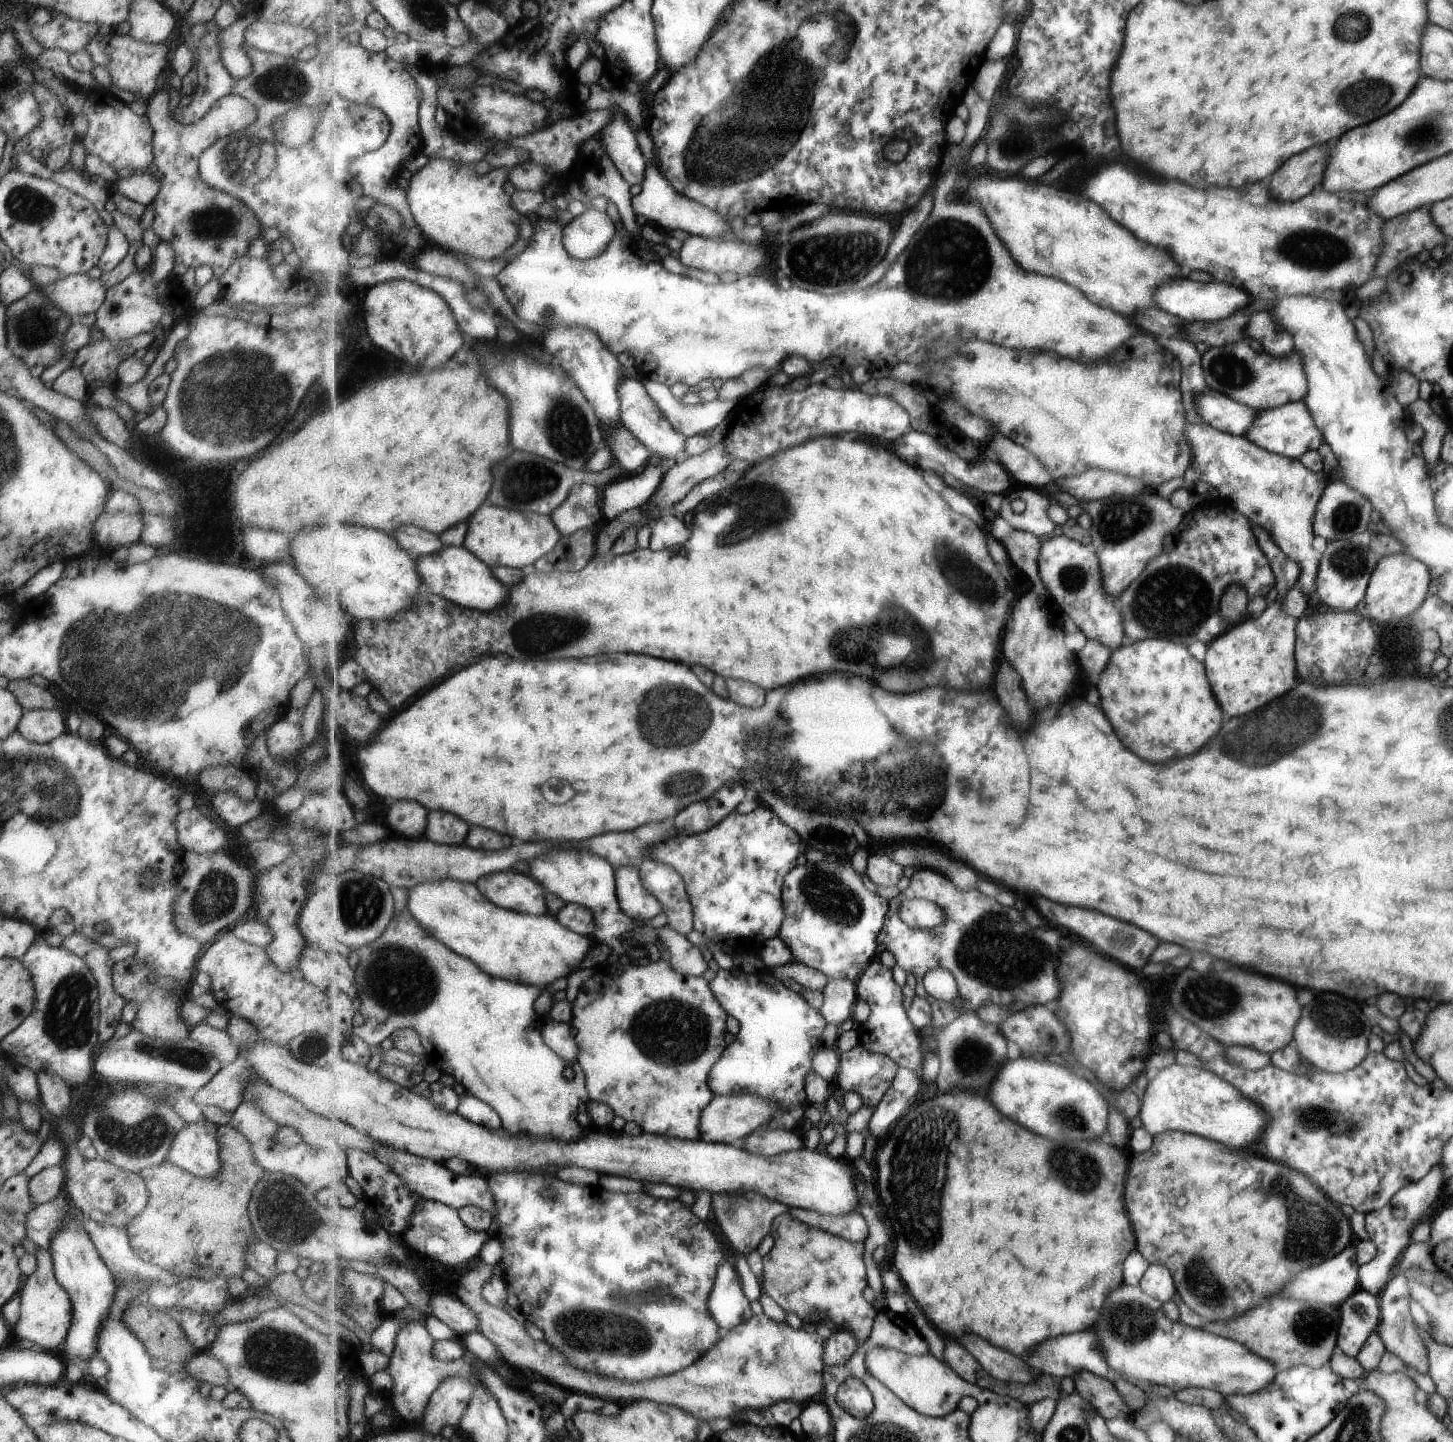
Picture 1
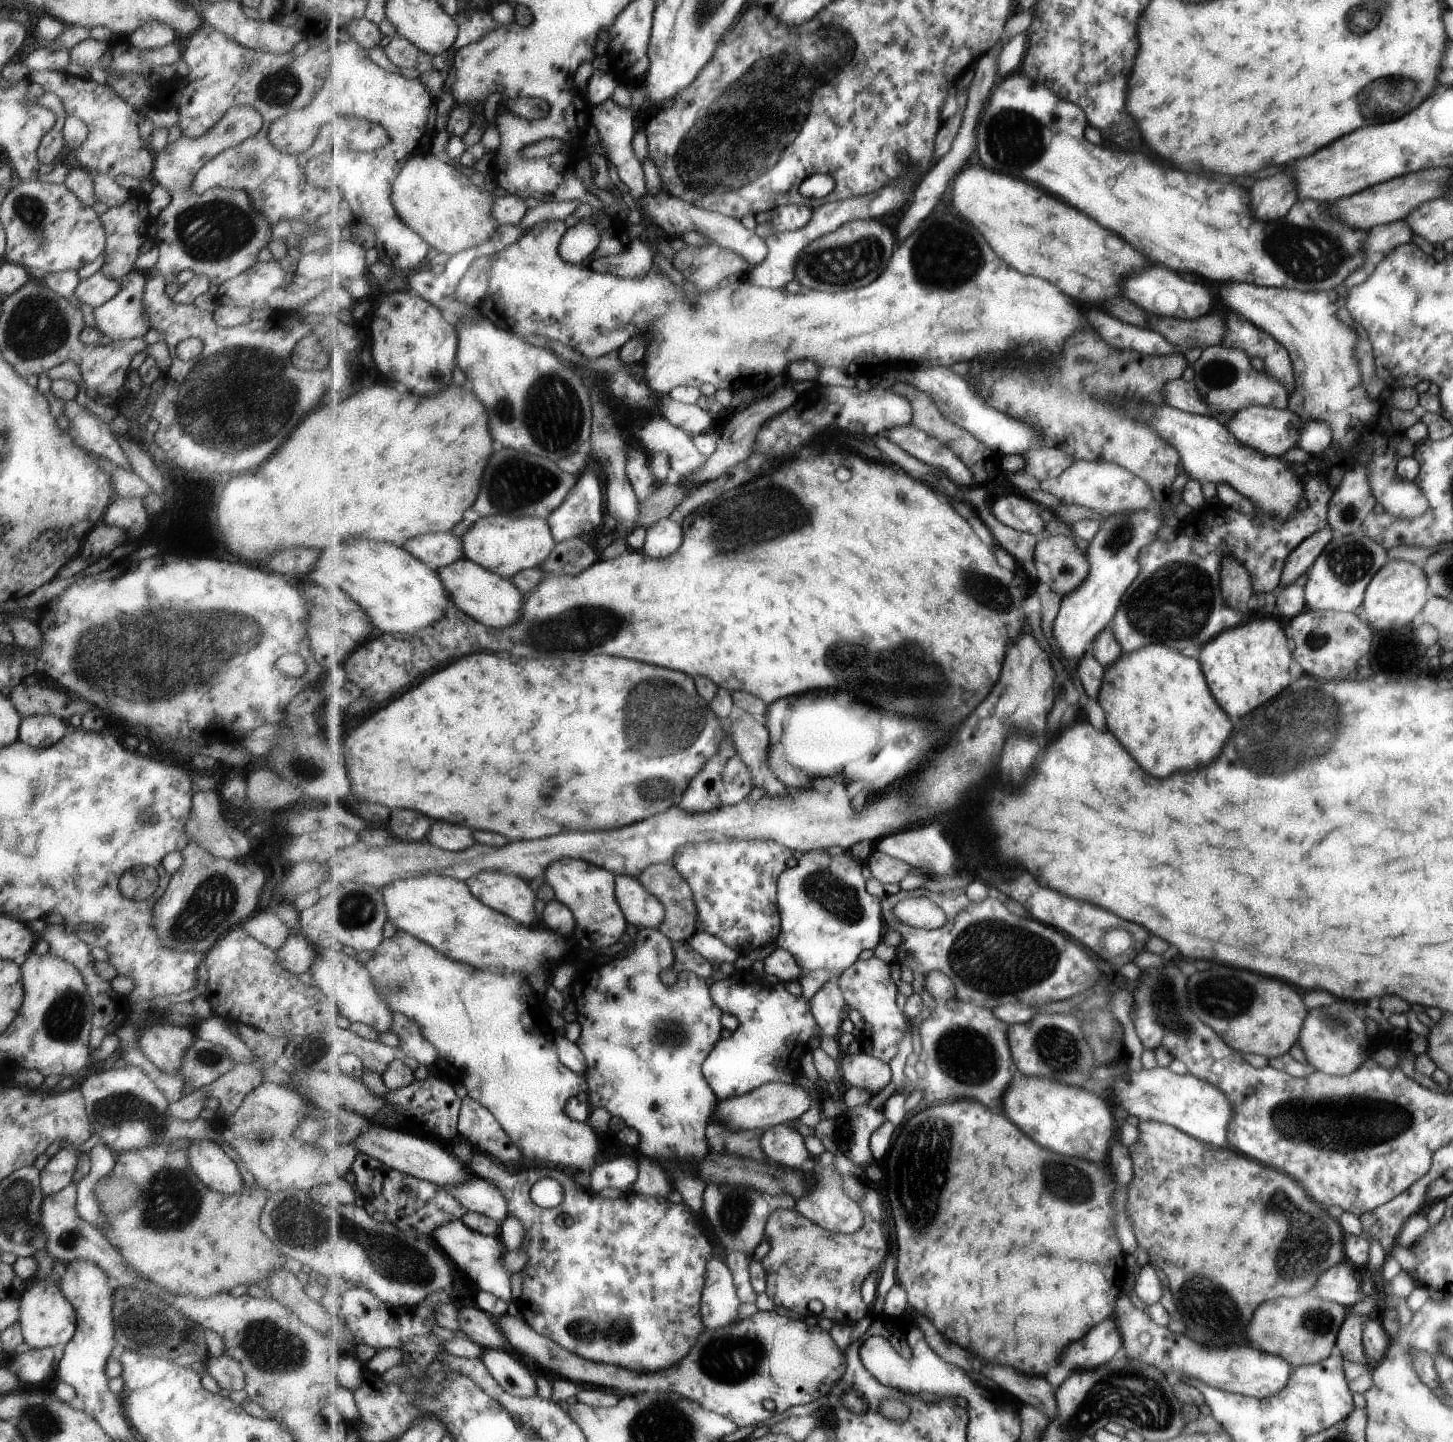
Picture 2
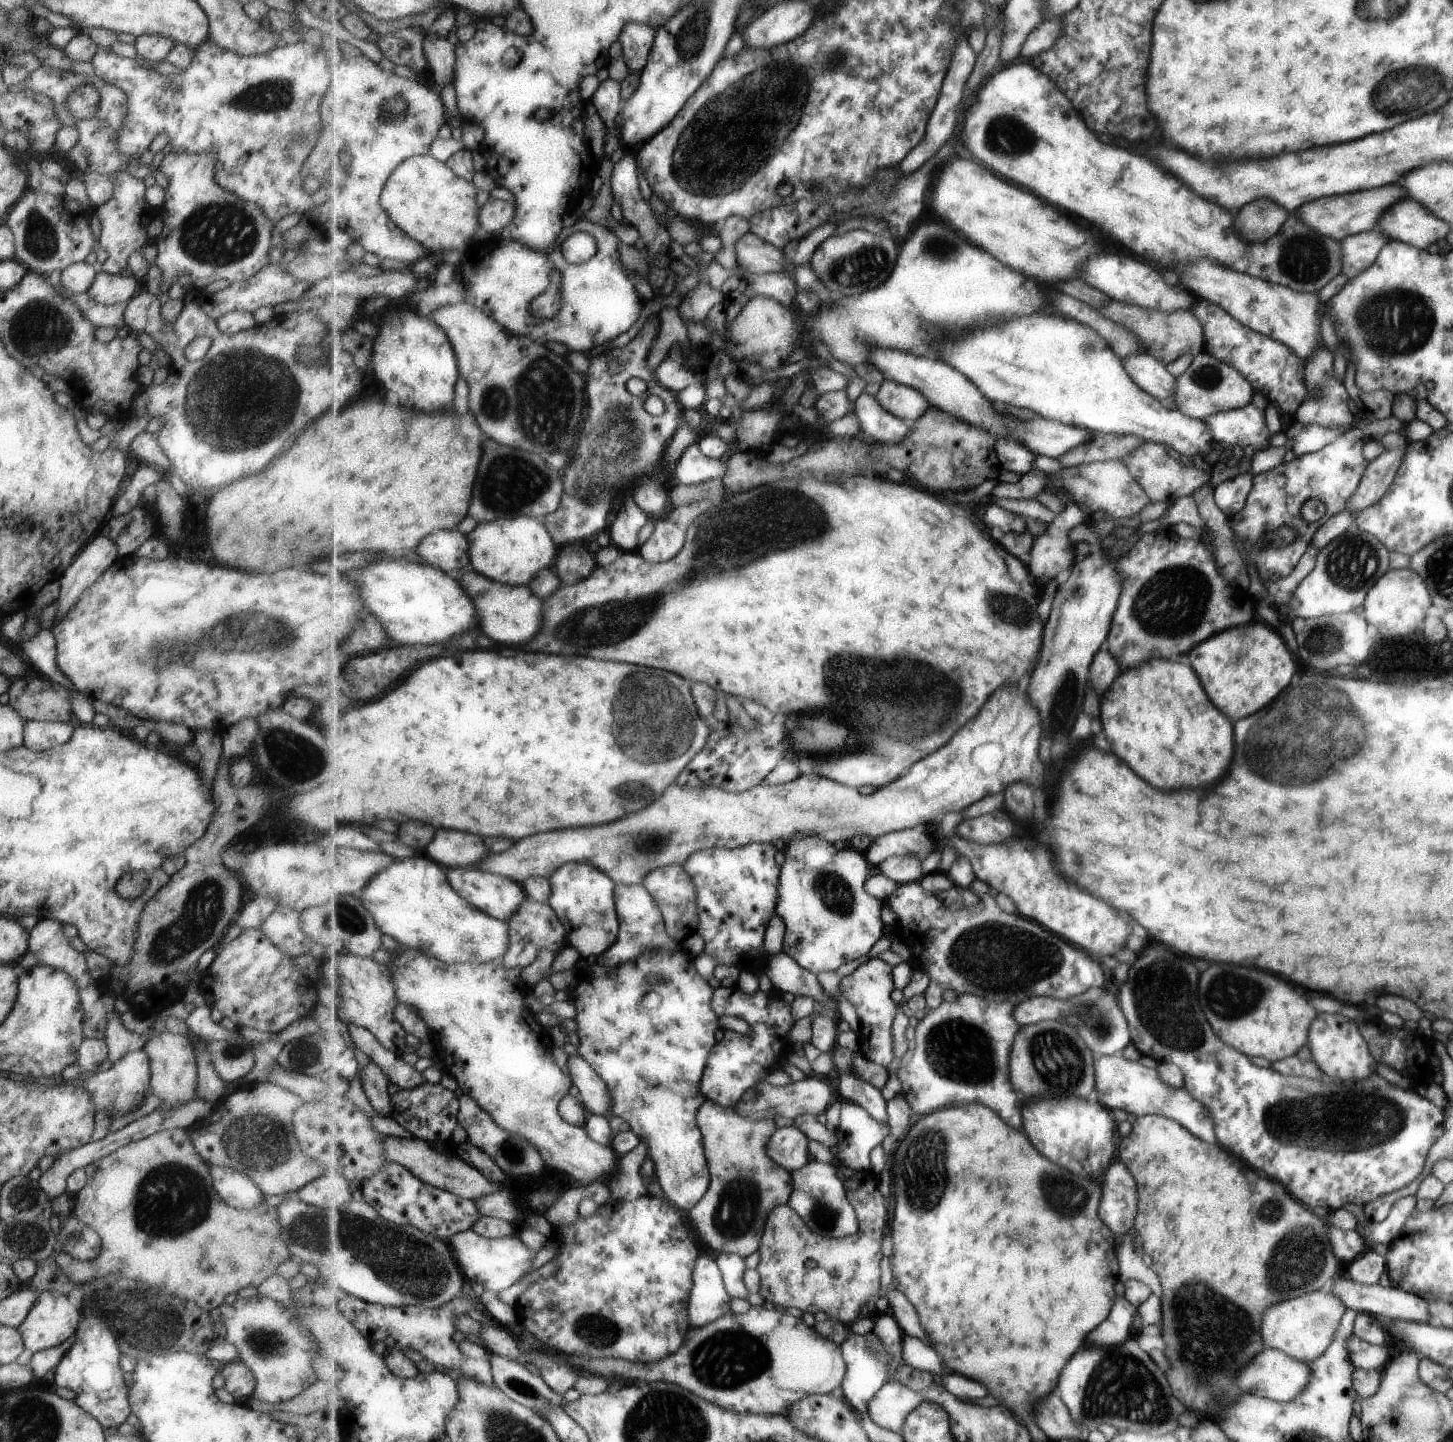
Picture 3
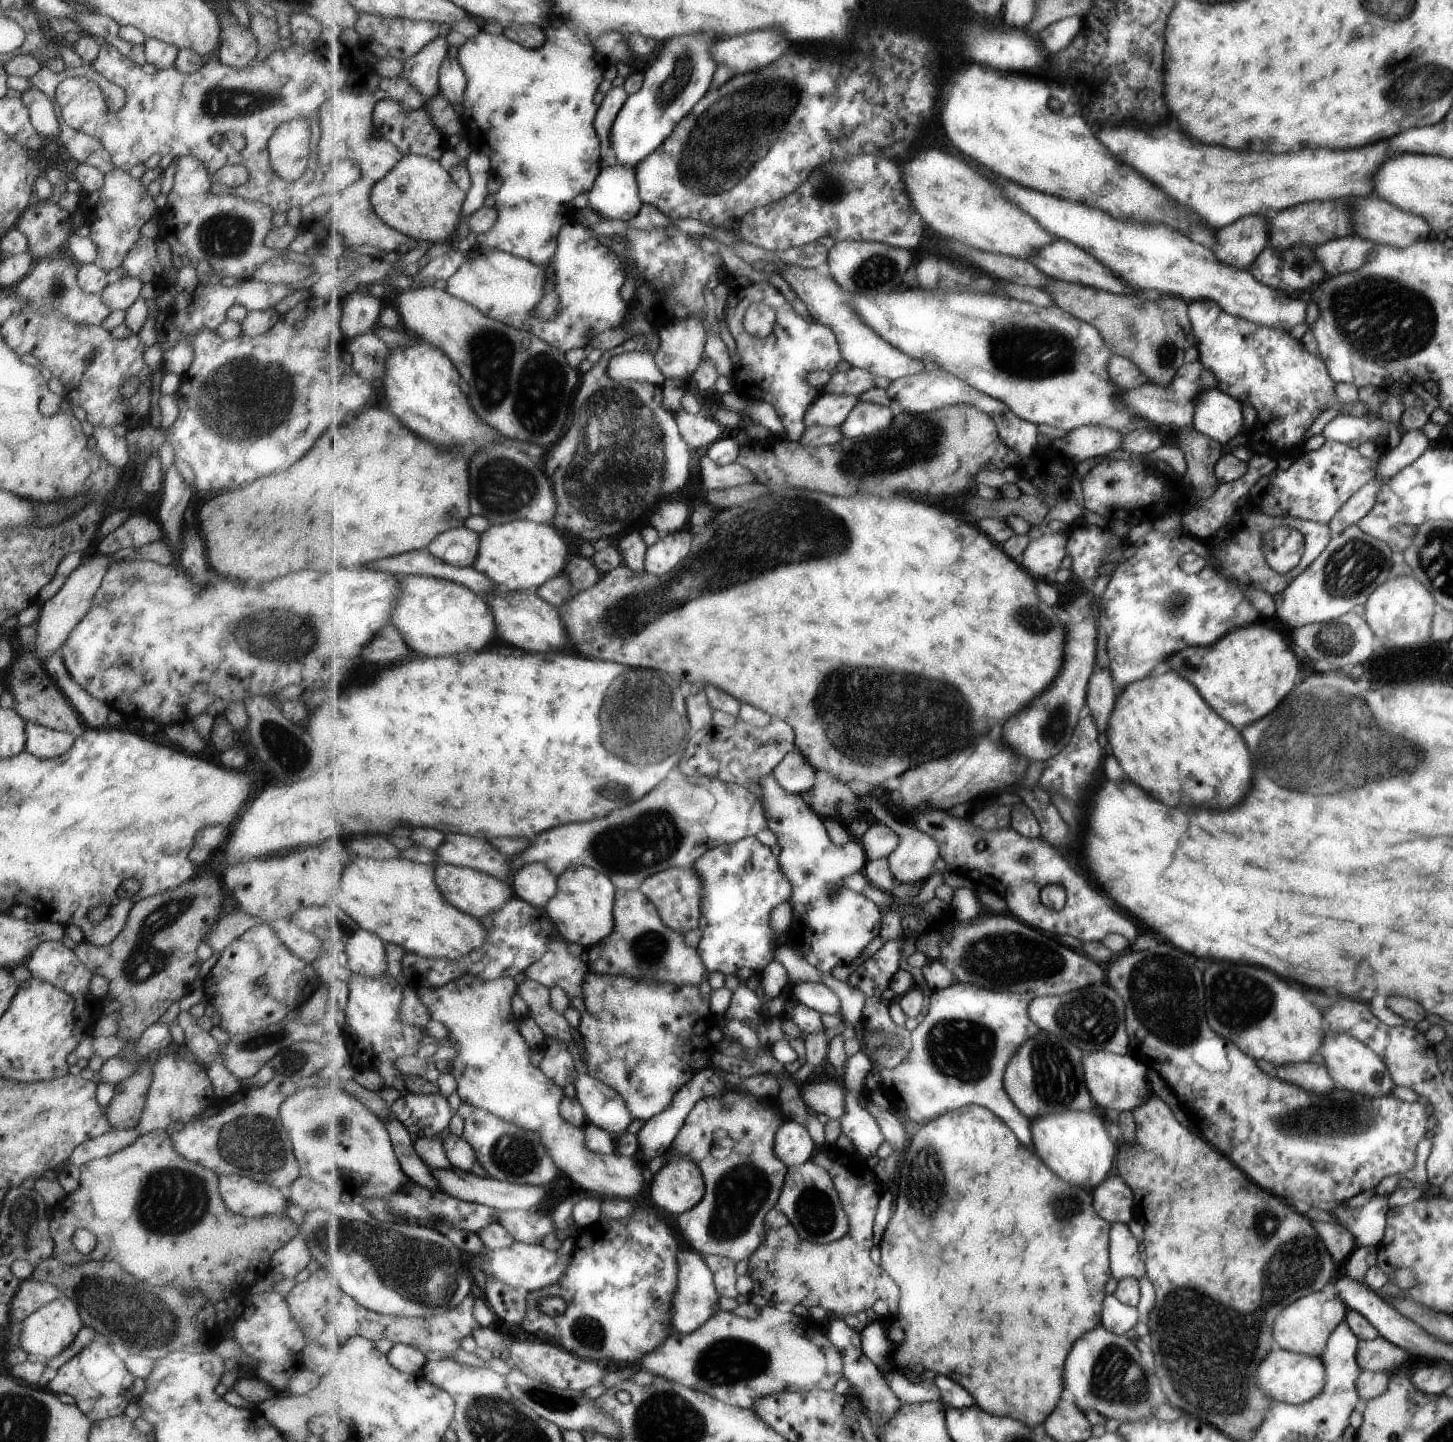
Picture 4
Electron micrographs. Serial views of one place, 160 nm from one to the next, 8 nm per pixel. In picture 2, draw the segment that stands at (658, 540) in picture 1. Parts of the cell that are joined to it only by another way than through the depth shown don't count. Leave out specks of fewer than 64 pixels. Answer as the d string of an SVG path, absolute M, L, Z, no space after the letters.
M662 518L647 529L645 543L641 550L653 558L667 558L681 548L684 536L682 525L671 518Z

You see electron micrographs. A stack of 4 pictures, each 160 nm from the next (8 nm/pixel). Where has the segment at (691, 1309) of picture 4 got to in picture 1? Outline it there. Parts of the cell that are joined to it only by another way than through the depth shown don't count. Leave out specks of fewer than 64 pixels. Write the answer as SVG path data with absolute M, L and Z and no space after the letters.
M725 1261L719 1267L713 1292L709 1295L709 1310L721 1327L731 1330L753 1318L751 1299L745 1294L736 1266Z

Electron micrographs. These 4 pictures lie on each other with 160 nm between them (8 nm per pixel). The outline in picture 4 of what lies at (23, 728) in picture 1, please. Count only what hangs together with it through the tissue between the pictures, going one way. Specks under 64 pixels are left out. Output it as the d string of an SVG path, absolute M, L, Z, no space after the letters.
M26 721L24 724L25 750L38 759L55 758L67 752L74 736L67 731L58 731Z

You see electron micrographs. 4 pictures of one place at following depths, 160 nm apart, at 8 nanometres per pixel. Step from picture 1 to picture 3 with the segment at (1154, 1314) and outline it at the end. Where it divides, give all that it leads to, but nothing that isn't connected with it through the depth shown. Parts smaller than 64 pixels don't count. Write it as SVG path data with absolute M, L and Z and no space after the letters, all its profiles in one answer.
M1264 1348L1245 1366L1241 1376L1237 1376L1236 1384L1243 1394L1249 1393L1256 1397L1285 1402L1295 1398L1309 1384L1309 1380L1311 1380L1309 1364L1288 1357L1280 1350Z

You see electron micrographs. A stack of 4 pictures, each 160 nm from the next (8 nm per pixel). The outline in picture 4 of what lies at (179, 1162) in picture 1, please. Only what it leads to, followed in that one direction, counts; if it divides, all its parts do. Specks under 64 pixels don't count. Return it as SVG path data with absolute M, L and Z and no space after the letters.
M238 1174L219 1175L218 1191L224 1205L244 1217L275 1215L285 1211L283 1196L270 1184L260 1183Z

